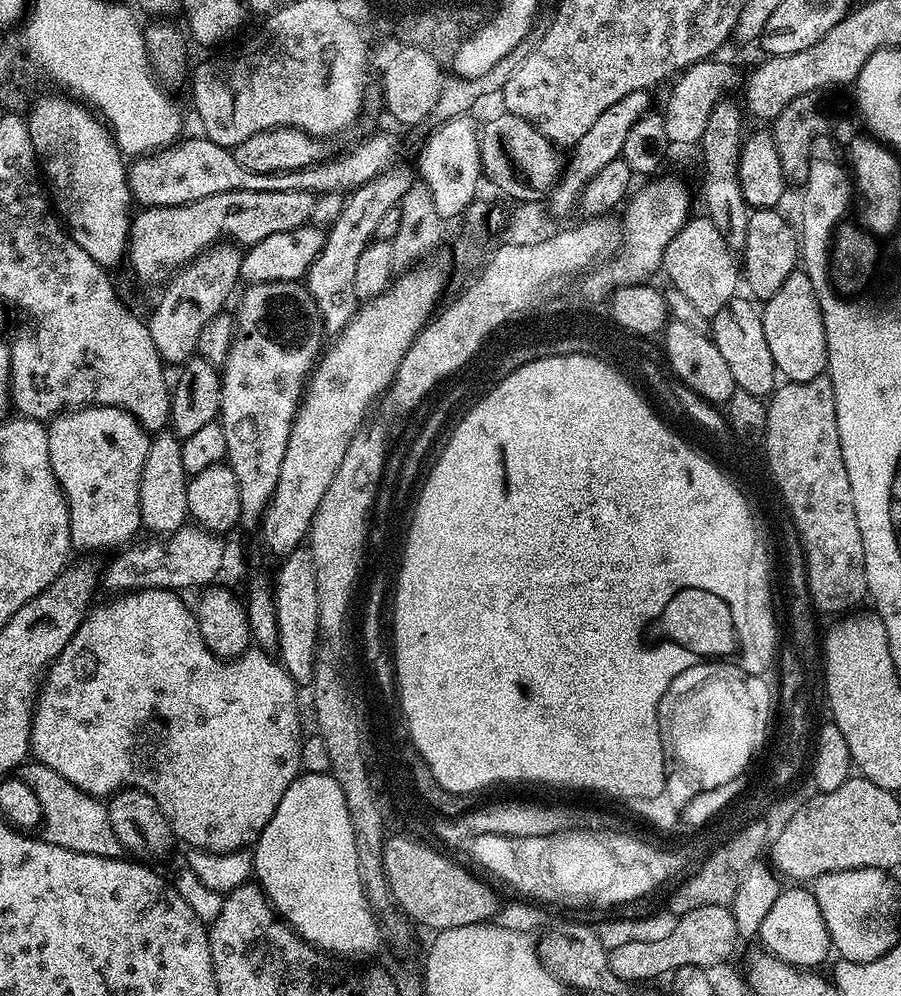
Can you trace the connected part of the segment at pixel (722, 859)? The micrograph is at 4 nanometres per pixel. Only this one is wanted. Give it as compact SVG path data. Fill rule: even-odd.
M763 818L752 820L741 832L736 832L717 852L708 852L706 859L695 869L696 873L685 884L680 884L668 900L668 908L673 917L701 909L702 906L731 905L739 884L749 867L761 859L760 854L769 847L766 822ZM700 868L700 869L699 869Z

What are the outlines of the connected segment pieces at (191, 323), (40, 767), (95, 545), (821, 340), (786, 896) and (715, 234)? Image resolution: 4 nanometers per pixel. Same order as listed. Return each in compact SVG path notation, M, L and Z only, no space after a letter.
M217 242L167 281L168 289L161 294L152 317L146 320L150 338L165 365L180 366L193 358L202 330L206 330L209 322L227 309L224 307L232 291L236 284L241 283L240 267L244 259L245 253L235 243Z
M39 762L21 764L18 778L23 784L30 786L40 800L40 834L48 844L98 857L121 857L123 848L110 825L108 807L99 797L86 794L58 774L58 770L50 770L50 766Z
M93 404L75 410L69 410L53 419L47 425L48 449L50 450L50 466L54 470L54 478L58 478L60 488L68 499L68 513L70 514L70 538L73 549L80 552L104 552L107 548L120 550L133 539L136 531L141 531L140 523L140 483L142 482L142 466L146 462L148 445L150 443L149 433L144 431L143 426L133 418L125 408L111 408L105 404Z
M792 272L790 278L782 282L778 294L763 301L760 317L762 330L766 330L766 343L774 357L774 366L785 381L810 382L810 378L825 375L828 367L826 326L822 322L822 310L814 282L810 282L807 272Z
M788 886L792 888L780 890L773 906L767 911L758 933L763 951L777 956L782 962L792 964L801 970L816 970L833 951L832 939L826 930L826 918L822 918L822 910L818 910L818 902L814 894L804 886Z
M693 215L687 224L682 226L682 230L678 230L678 234L670 242L670 246L666 246L666 254L662 265L663 275L668 275L668 284L671 287L682 290L682 294L686 294L686 298L690 298L690 303L694 305L694 310L698 310L703 316L712 317L718 314L718 310L722 310L722 306L726 306L732 301L733 296L737 295L739 285L742 280L742 272L738 267L738 256L732 247L726 242L726 238L722 238L722 234L718 232L718 226L714 226L714 222L708 220L707 215Z

